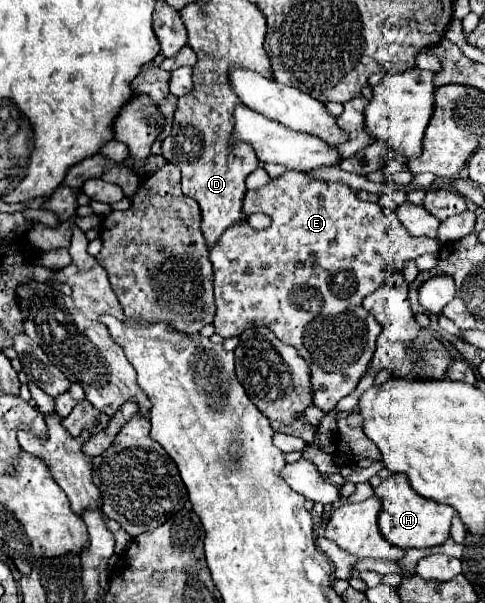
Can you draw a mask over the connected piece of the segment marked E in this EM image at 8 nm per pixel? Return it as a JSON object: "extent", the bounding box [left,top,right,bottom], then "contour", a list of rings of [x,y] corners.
{"extent":[210,172,440,414],"contour":[[[284,172],[280,178],[270,180],[268,186],[262,186],[258,190],[248,190],[246,198],[244,198],[244,210],[250,214],[254,212],[262,212],[268,214],[272,218],[272,226],[266,230],[254,230],[248,224],[238,224],[238,226],[230,226],[230,230],[226,230],[226,234],[222,234],[220,242],[216,242],[214,250],[210,250],[210,262],[214,266],[214,300],[216,300],[216,316],[214,316],[214,328],[216,334],[220,334],[222,338],[230,338],[230,336],[238,336],[242,334],[242,330],[250,328],[252,324],[256,326],[268,326],[282,342],[294,346],[298,350],[298,354],[308,362],[310,366],[310,374],[312,374],[312,386],[314,386],[314,404],[326,414],[332,412],[338,404],[338,400],[342,400],[344,396],[352,394],[360,382],[360,378],[366,374],[370,360],[374,356],[376,350],[376,340],[380,336],[380,324],[376,322],[374,316],[370,316],[364,308],[362,308],[362,300],[374,292],[378,286],[382,286],[382,282],[386,282],[390,278],[392,272],[402,270],[406,260],[414,260],[420,254],[436,254],[440,250],[440,240],[438,238],[426,238],[426,236],[412,236],[402,222],[396,216],[386,214],[380,204],[372,204],[372,202],[362,202],[358,200],[356,192],[352,192],[348,186],[344,184],[332,184],[332,182],[324,182],[324,180],[312,180],[310,176],[306,176],[304,172]]]}

